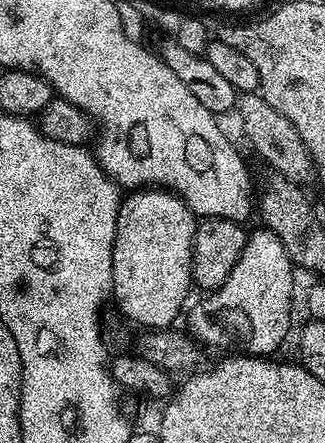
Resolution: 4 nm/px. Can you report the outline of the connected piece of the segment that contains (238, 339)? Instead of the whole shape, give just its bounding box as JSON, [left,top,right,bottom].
[188,229,295,357]

